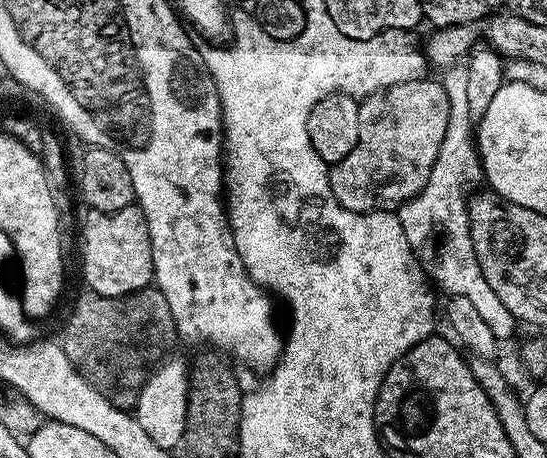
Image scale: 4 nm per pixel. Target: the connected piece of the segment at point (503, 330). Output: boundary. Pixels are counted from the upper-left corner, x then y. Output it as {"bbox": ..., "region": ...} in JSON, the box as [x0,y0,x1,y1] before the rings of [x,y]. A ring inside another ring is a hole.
{"bbox":[397,65,517,341],"region":[[[465,65],[448,67],[442,72],[441,82],[449,99],[448,129],[425,187],[403,203],[397,214],[405,241],[409,241],[430,282],[436,288],[444,287],[448,296],[469,297],[469,301],[473,301],[473,309],[477,309],[477,313],[481,313],[482,319],[489,324],[489,329],[493,329],[496,340],[503,341],[514,333],[517,321],[513,313],[505,309],[501,297],[489,289],[481,273],[481,265],[477,265],[477,253],[473,253],[473,237],[469,233],[467,200],[476,186],[475,171],[477,175],[480,162],[477,139],[469,117],[469,69]]]}

